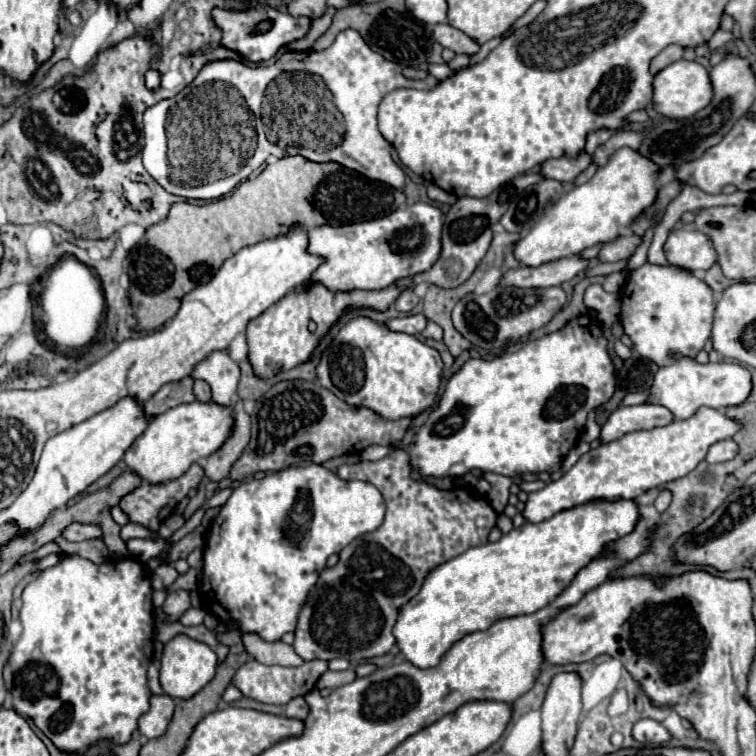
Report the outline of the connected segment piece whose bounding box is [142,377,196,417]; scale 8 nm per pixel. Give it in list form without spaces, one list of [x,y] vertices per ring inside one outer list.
[[[184,377],[180,381],[172,381],[172,383],[166,383],[164,387],[158,389],[158,393],[154,393],[144,405],[144,415],[146,417],[156,417],[176,405],[182,405],[182,403],[192,403],[196,401],[196,395],[192,391],[192,385],[194,385],[194,379],[192,377]]]

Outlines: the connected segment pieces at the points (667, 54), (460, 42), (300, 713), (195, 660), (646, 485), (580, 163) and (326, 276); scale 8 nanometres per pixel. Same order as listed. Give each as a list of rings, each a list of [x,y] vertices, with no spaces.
[[[670,45],[670,47],[666,47],[660,55],[656,55],[654,59],[652,59],[652,65],[650,65],[650,71],[656,75],[656,73],[660,73],[660,69],[664,69],[664,67],[668,67],[670,63],[674,63],[674,61],[680,61],[682,59],[682,47],[680,45]]]
[[[440,23],[434,27],[434,41],[438,41],[442,47],[452,49],[454,53],[464,53],[464,55],[476,55],[480,51],[480,45],[476,41],[472,41],[468,35],[464,35],[462,31],[450,27],[448,23]]]
[[[294,697],[286,707],[284,707],[284,715],[292,717],[292,719],[304,719],[308,717],[308,703],[304,697]]]
[[[176,635],[172,641],[164,645],[162,655],[162,671],[160,671],[160,685],[164,693],[172,699],[188,699],[194,697],[216,673],[216,653],[206,645],[198,643],[186,635]]]
[[[702,407],[690,419],[674,421],[666,427],[656,427],[650,431],[628,433],[618,441],[610,441],[596,449],[590,449],[560,479],[550,481],[540,491],[530,493],[526,507],[522,511],[522,517],[528,523],[540,523],[556,515],[558,511],[564,511],[594,499],[610,499],[610,501],[620,497],[636,499],[648,489],[686,477],[690,471],[696,469],[696,465],[706,457],[708,449],[716,441],[732,437],[738,429],[740,425],[728,419],[722,411]]]
[[[580,153],[580,157],[576,159],[548,159],[540,165],[540,175],[544,179],[556,179],[560,183],[564,181],[574,181],[586,167],[590,165],[590,155]]]
[[[428,203],[402,205],[394,213],[374,221],[350,223],[340,227],[318,225],[308,231],[308,253],[322,257],[324,261],[316,267],[316,273],[312,273],[310,281],[320,281],[322,285],[328,285],[328,289],[332,289],[334,293],[340,289],[386,289],[388,285],[404,277],[414,277],[422,271],[428,271],[436,263],[440,255],[440,231],[442,213],[438,207]]]

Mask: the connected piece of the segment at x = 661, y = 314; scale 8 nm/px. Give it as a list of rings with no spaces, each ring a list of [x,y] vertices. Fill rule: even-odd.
[[[646,263],[628,273],[620,301],[624,333],[632,339],[634,349],[658,367],[668,365],[668,361],[676,361],[676,357],[694,359],[710,339],[714,321],[714,291],[688,269]]]

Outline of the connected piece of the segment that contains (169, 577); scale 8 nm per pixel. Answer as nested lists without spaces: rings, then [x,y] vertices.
[[[164,563],[164,565],[160,565],[154,573],[152,573],[152,589],[154,591],[162,591],[162,589],[166,589],[166,587],[170,587],[174,581],[176,581],[176,577],[178,577],[178,573],[176,573],[176,569],[172,567],[172,565],[168,565],[168,563]]]

